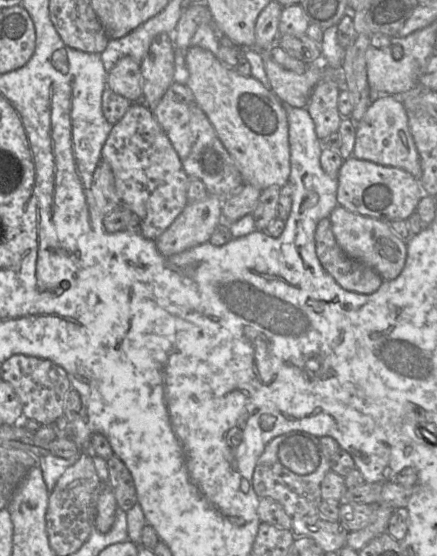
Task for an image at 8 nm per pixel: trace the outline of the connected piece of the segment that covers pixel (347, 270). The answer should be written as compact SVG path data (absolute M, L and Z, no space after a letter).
M329 217L321 219L315 230L316 255L324 268L345 290L371 294L383 284L381 276L367 265L354 260L338 245Z

